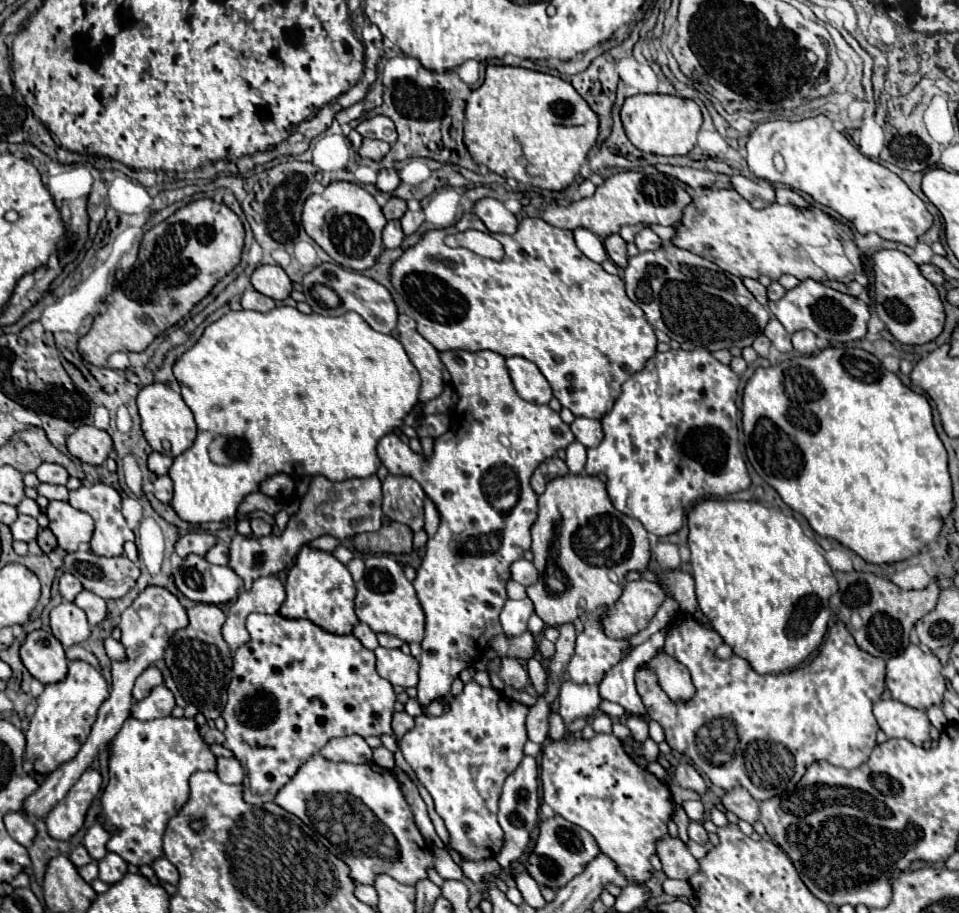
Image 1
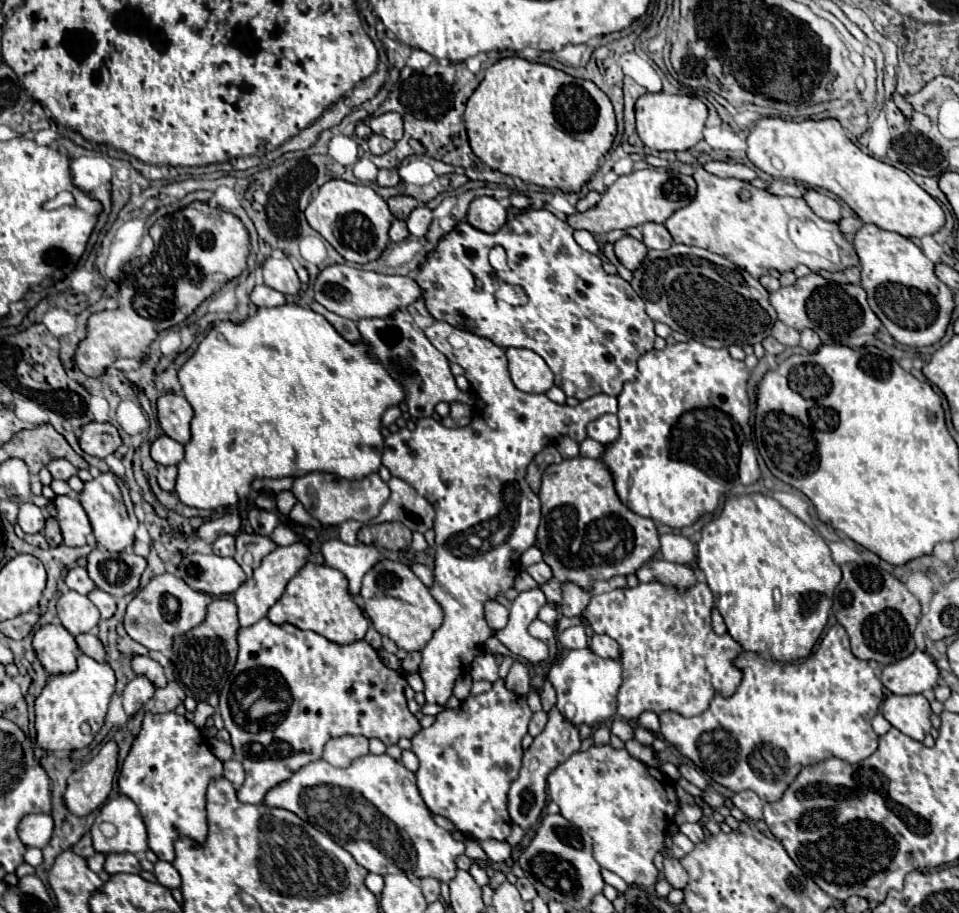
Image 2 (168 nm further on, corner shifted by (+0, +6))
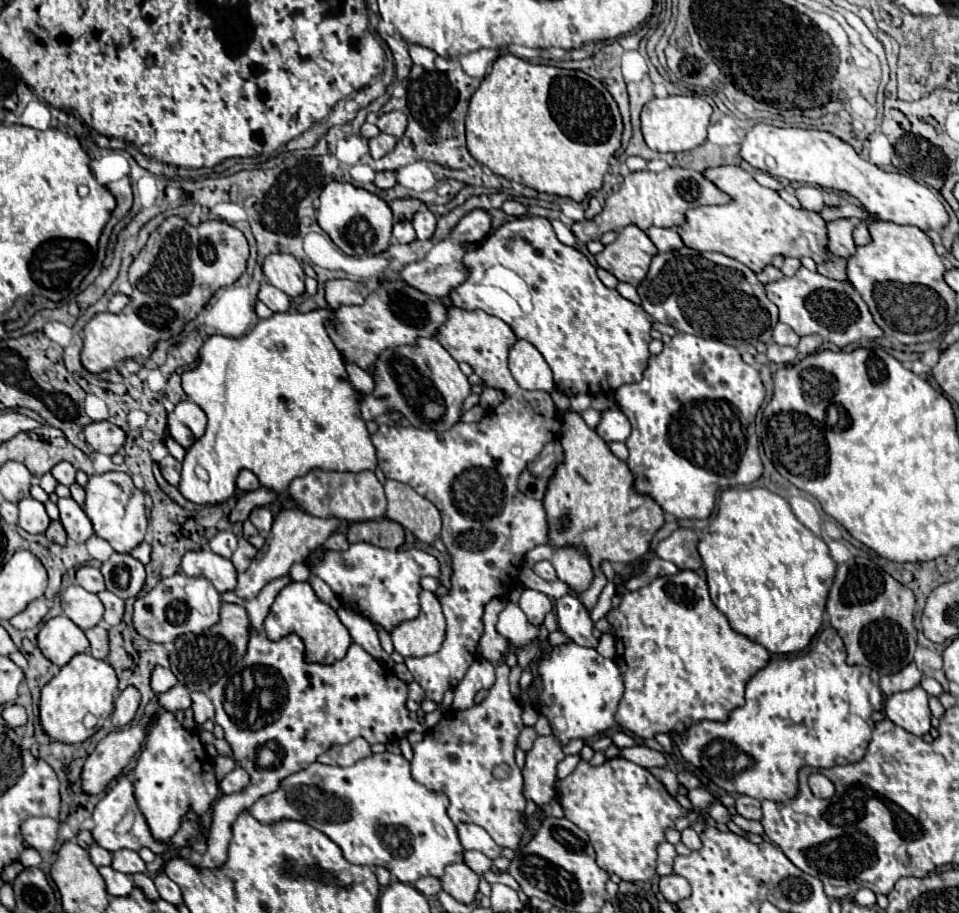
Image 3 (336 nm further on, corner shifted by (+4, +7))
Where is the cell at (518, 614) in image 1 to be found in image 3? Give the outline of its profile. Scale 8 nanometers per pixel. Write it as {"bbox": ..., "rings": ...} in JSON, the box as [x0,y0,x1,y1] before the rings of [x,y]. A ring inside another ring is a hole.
{"bbox":[518,589,552,625],"rings":[[[532,589],[522,591],[518,605],[526,613],[526,617],[532,625],[540,625],[544,621],[544,615],[552,611],[552,601],[544,593],[538,593]]]}

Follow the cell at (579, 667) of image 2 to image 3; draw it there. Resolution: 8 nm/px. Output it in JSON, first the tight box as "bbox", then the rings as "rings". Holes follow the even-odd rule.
{"bbox":[538,643,624,747],"rings":[[[564,643],[550,651],[538,665],[542,689],[538,693],[538,711],[548,719],[552,735],[564,747],[572,739],[592,739],[616,725],[614,713],[624,695],[624,681],[614,661],[604,659],[596,649]]]}

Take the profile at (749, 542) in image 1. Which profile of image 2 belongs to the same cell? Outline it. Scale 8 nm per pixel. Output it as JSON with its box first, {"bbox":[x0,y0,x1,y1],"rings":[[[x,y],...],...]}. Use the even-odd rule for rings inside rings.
{"bbox":[698,494,842,662],"rings":[[[764,494],[728,498],[724,510],[702,526],[698,568],[706,576],[706,584],[716,598],[716,608],[726,622],[728,634],[744,650],[770,654],[770,658],[778,662],[796,662],[812,652],[828,622],[834,588],[842,578],[840,566],[832,562],[826,542],[772,496]]]}

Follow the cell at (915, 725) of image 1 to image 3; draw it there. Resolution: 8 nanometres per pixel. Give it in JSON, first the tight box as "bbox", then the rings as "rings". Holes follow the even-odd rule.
{"bbox":[884,685,930,735],"rings":[[[918,685],[910,691],[894,693],[886,697],[884,703],[886,717],[898,727],[906,729],[912,735],[926,735],[930,731],[930,709],[928,709],[928,693]]]}

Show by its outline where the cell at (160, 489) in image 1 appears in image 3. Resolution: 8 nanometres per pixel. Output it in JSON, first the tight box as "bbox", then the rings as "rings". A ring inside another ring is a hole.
{"bbox":[160,455,182,485],"rings":[[[168,455],[166,459],[160,461],[160,471],[162,471],[164,479],[170,485],[178,485],[178,481],[180,481],[180,469],[182,469],[182,463],[176,461],[172,455]]]}

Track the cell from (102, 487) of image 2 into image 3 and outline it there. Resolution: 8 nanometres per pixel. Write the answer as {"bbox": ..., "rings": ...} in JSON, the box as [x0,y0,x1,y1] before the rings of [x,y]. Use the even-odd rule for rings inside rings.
{"bbox":[84,471,148,553],"rings":[[[110,471],[102,475],[92,475],[84,491],[86,491],[84,511],[92,519],[96,535],[106,539],[112,545],[112,549],[116,549],[118,553],[130,553],[136,545],[144,541],[148,529],[148,511],[144,505],[146,493],[132,483],[132,477],[128,473]]]}

